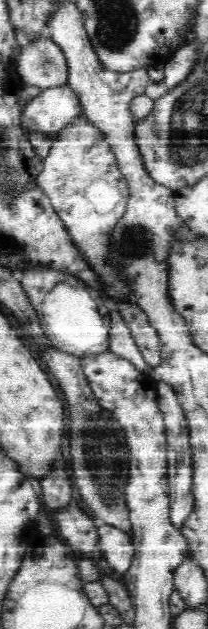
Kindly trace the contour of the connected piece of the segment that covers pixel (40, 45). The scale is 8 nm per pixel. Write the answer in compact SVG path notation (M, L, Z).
M41 38L23 47L16 71L17 83L36 85L42 90L65 86L68 66L61 46L49 38Z

